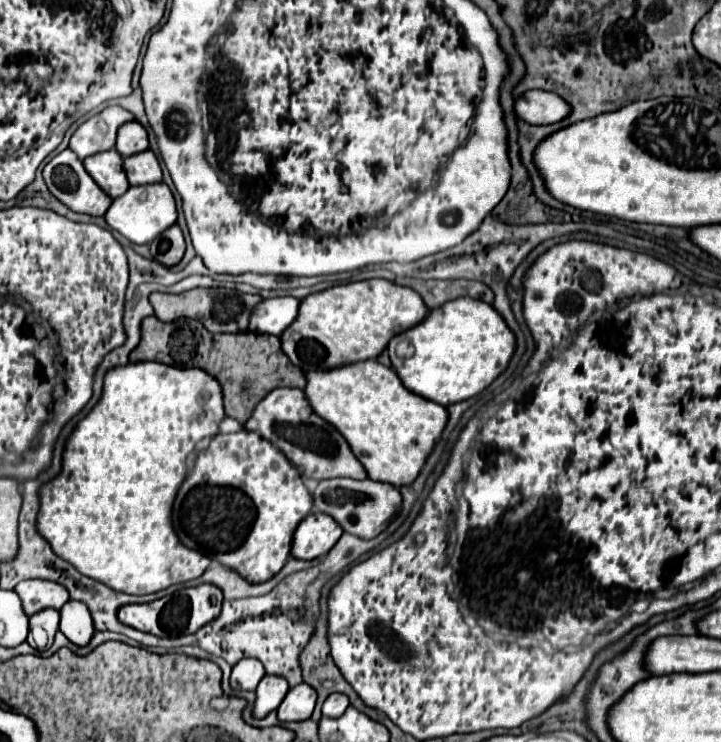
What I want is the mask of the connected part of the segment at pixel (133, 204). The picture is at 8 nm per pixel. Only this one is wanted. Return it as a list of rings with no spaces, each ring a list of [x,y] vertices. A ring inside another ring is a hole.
[[[165,182],[159,184],[147,184],[147,186],[131,186],[123,196],[115,198],[109,206],[105,220],[109,228],[123,234],[133,244],[151,244],[163,230],[175,224],[177,210],[175,210],[175,198]]]

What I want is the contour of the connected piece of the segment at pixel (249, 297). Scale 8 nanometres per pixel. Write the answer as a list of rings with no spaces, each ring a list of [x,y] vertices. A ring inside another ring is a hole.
[[[193,288],[183,294],[153,292],[149,296],[149,302],[155,308],[155,316],[159,320],[171,322],[177,318],[197,318],[209,332],[245,332],[249,326],[251,312],[261,300],[263,298],[257,294],[243,294],[243,292],[225,290],[225,288]]]

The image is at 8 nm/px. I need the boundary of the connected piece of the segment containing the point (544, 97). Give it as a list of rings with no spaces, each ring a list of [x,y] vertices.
[[[527,90],[513,102],[517,118],[527,124],[553,124],[569,114],[569,104],[553,92]]]

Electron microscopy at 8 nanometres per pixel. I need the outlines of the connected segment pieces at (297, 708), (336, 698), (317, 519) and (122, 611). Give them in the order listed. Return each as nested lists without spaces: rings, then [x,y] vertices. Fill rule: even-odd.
[[[309,684],[293,686],[281,706],[277,708],[281,722],[295,722],[295,720],[307,720],[313,714],[317,700],[317,692]]]
[[[331,694],[325,702],[323,702],[323,716],[335,716],[339,718],[341,714],[345,714],[345,710],[349,708],[349,698],[345,694]]]
[[[311,512],[309,518],[305,518],[305,522],[301,522],[295,530],[291,556],[299,560],[321,558],[337,544],[341,536],[341,526],[329,514]]]
[[[199,584],[193,588],[181,588],[171,596],[165,596],[161,600],[149,602],[149,604],[127,604],[119,608],[119,620],[131,628],[137,628],[141,632],[159,636],[159,638],[177,638],[183,634],[195,634],[205,624],[213,622],[223,604],[223,592],[213,584]]]

